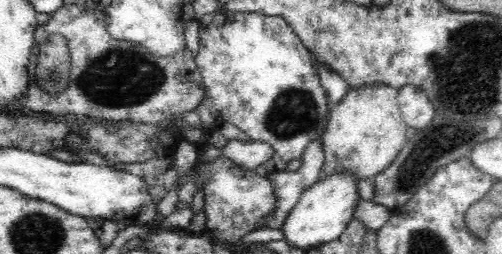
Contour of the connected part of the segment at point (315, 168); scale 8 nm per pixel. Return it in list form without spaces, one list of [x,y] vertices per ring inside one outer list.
[[[322,137],[314,139],[306,147],[301,158],[301,166],[296,171],[269,172],[269,179],[276,183],[276,194],[278,195],[278,209],[272,220],[267,220],[265,227],[270,229],[281,229],[286,217],[298,203],[303,191],[311,184],[320,179],[322,164],[324,163],[325,149]]]

